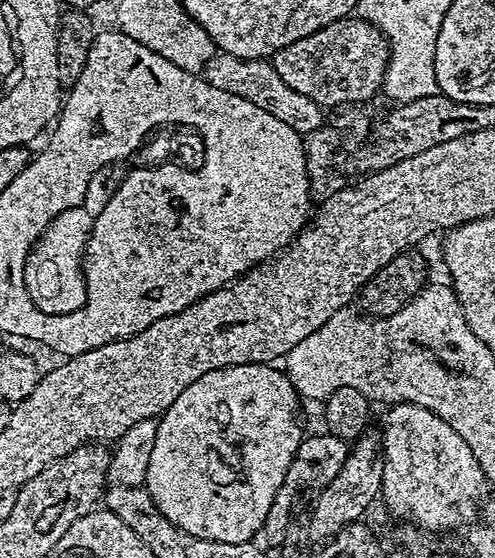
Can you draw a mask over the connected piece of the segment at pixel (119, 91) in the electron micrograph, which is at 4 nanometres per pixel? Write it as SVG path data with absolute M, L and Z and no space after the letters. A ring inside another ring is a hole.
M117 29L102 32L99 30L93 36L84 68L80 71L76 82L80 84L80 87L74 84L67 92L72 103L66 99L63 100L63 103L68 106L68 111L60 109L60 114L64 116L64 123L56 119L55 124L59 127L80 127L80 123L84 123L84 127L76 131L76 139L60 139L60 135L56 135L56 143L52 143L52 151L60 151L60 143L68 143L68 147L80 147L80 151L100 151L96 159L100 159L100 163L108 163L108 167L104 167L104 175L96 172L91 181L91 190L95 192L107 189L106 198L100 203L101 209L108 211L108 207L112 207L112 203L116 203L116 199L124 195L124 187L120 187L120 191L115 188L116 179L120 179L116 171L128 171L128 179L124 179L124 183L128 183L128 203L124 203L124 207L144 207L144 211L140 211L140 215L144 215L144 219L140 219L140 231L144 231L144 235L136 235L136 247L132 247L132 255L128 255L128 259L120 259L120 255L116 255L116 259L108 259L108 255L104 255L104 279L108 279L112 287L108 287L108 295L100 291L100 299L108 299L108 307L116 307L116 311L112 311L112 327L108 327L112 335L123 339L126 335L141 331L143 327L149 327L153 321L152 307L156 313L163 312L165 309L181 311L189 307L196 302L199 293L216 289L217 284L223 283L227 277L249 271L270 259L278 250L283 250L295 238L296 232L308 222L310 218L308 159L304 156L304 143L300 140L303 138L301 132L290 129L286 121L278 121L274 113L266 113L266 109L258 109L258 105L246 101L246 97L234 97L234 93L226 93L226 89L214 89L214 85L206 82L197 72L182 69L174 65L174 61L166 61L166 57L158 57L158 53L146 49L146 45L142 45ZM88 127L100 127L100 131L96 131L92 139L84 139L84 131L88 131Z

